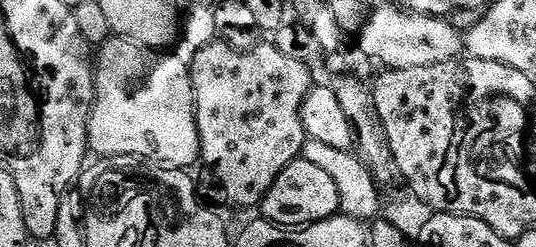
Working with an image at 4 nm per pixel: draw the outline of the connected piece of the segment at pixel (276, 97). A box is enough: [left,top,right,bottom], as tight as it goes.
[189,39,313,209]

